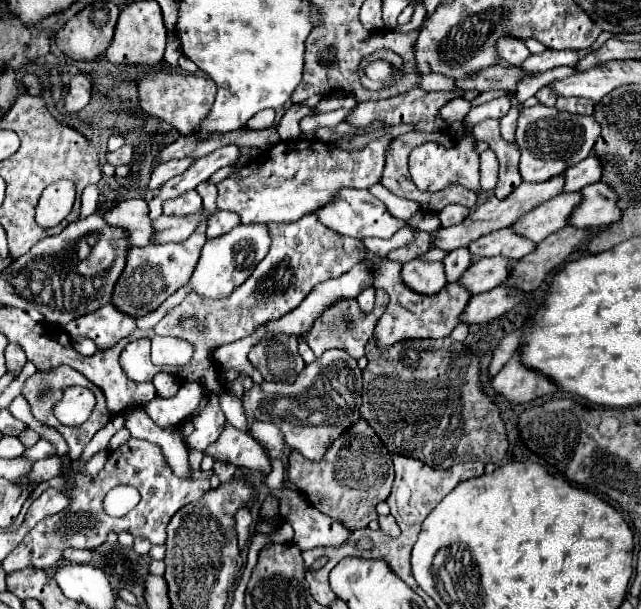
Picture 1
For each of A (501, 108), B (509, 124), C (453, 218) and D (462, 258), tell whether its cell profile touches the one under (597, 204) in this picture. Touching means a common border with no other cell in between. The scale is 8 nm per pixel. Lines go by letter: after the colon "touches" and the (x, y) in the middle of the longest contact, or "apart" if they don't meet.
A: apart
B: apart
C: apart
D: apart

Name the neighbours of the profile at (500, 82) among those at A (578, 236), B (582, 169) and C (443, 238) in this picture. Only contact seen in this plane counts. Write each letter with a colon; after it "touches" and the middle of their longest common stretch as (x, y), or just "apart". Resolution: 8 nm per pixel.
A: apart
B: apart
C: apart

